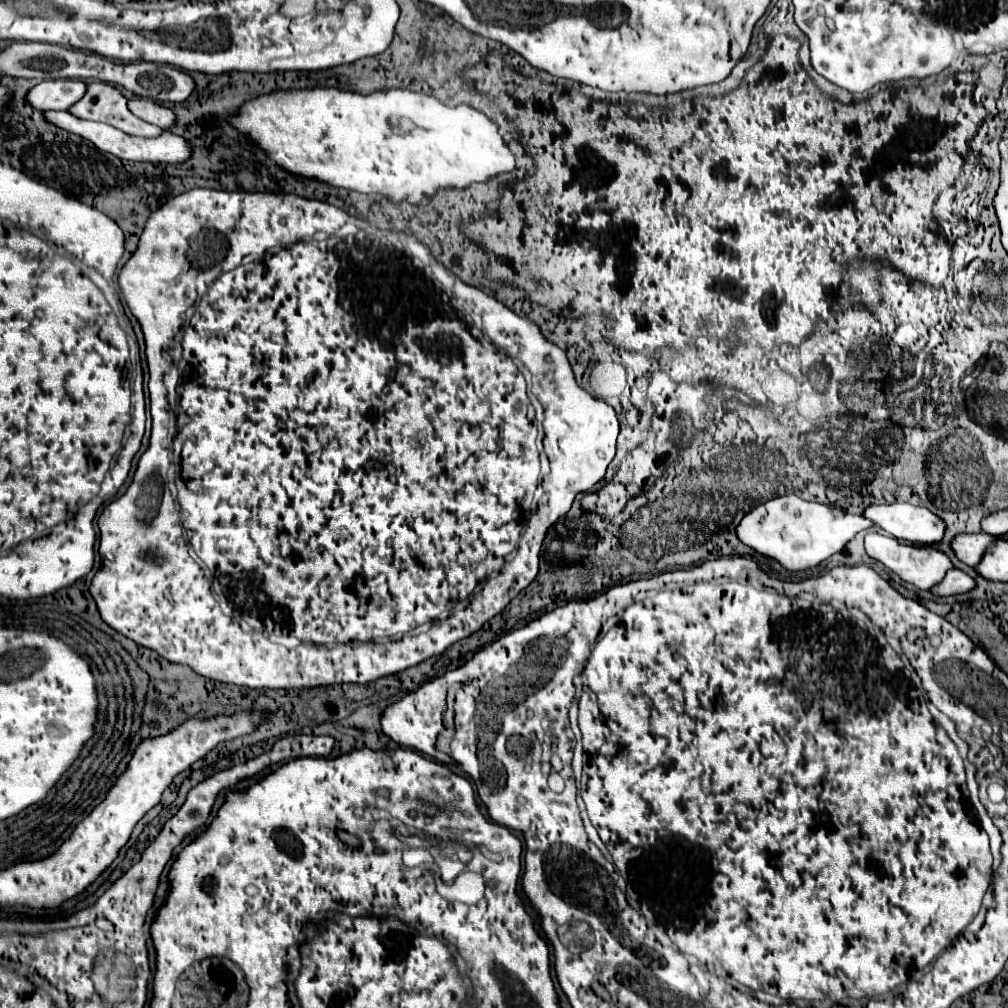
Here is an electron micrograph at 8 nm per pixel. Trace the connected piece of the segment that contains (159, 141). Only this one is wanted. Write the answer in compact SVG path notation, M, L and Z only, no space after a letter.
M44 112L44 116L48 118L50 124L70 132L70 134L76 134L76 136L82 136L84 140L92 142L96 148L108 152L108 154L114 154L122 160L132 160L132 162L166 162L166 164L176 164L176 162L184 162L186 158L192 156L192 148L188 148L186 140L172 134L172 132L162 132L158 138L138 138L138 136L130 136L130 134L124 134L122 130L118 128L112 128L108 124L100 124L100 122L90 122L90 120L82 120L82 118L76 118L72 116L70 112Z

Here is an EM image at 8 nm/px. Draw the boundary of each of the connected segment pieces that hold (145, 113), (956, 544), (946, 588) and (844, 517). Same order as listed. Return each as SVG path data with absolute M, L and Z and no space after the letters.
M136 98L136 100L128 100L128 108L134 116L150 122L150 124L156 124L160 126L162 130L168 130L174 126L174 112L166 106L160 106L152 100L146 100L146 98Z
M982 532L982 534L958 534L950 540L950 548L954 550L954 554L958 556L960 562L964 562L966 566L976 566L984 554L984 550L988 548L988 544L992 544L996 538Z
M950 568L946 572L946 578L938 586L932 586L930 592L934 596L954 596L954 594L964 594L972 588L974 588L974 580L968 574L964 574L958 568Z
M794 494L772 498L750 510L736 526L736 536L742 544L752 548L764 558L778 562L788 572L802 572L820 566L832 554L844 550L844 546L864 528L870 528L864 516L854 516L830 508L824 504L802 500Z

